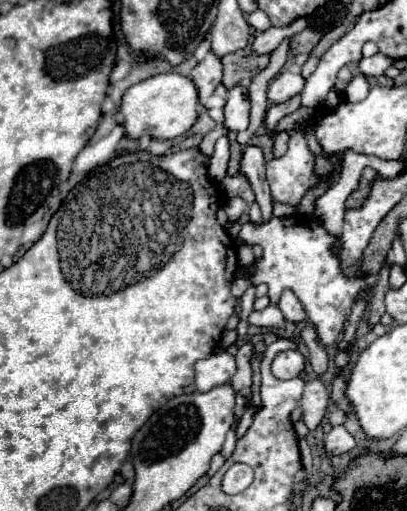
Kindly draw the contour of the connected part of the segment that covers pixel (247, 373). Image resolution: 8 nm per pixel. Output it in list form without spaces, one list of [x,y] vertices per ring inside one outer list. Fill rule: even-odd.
[[[249,337],[245,341],[243,347],[239,347],[239,353],[237,353],[237,373],[235,377],[231,379],[231,385],[235,391],[239,391],[241,395],[245,395],[247,399],[251,397],[251,367],[249,367],[249,359],[251,359],[251,353],[253,353],[253,347],[249,343]]]

